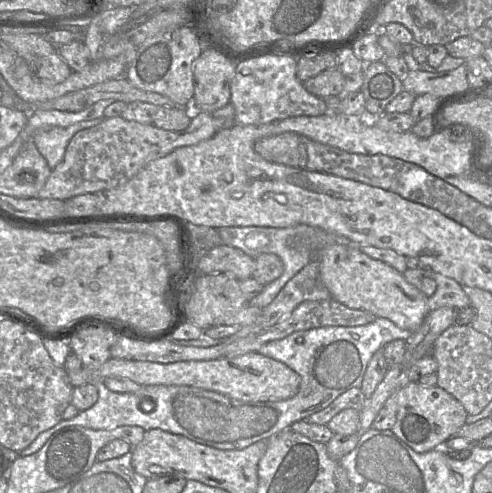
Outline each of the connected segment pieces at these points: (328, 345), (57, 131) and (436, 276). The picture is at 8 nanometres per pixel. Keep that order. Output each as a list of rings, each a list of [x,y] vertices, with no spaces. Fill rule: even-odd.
[[[376,317],[371,323],[362,326],[326,326],[297,331],[283,339],[262,345],[258,350],[260,354],[284,363],[301,377],[296,395],[281,401],[238,400],[216,391],[185,385],[145,385],[136,392],[118,393],[98,381],[95,383],[98,399],[92,407],[80,411],[71,419],[62,419],[54,427],[41,432],[20,452],[20,456],[36,453],[53,434],[67,426],[82,426],[94,430],[110,430],[126,425],[139,426],[145,431],[159,428],[213,448],[240,450],[291,429],[294,422],[304,420],[326,408],[345,391],[360,388],[374,353],[391,341],[407,341],[411,335],[411,331],[397,327],[390,320]],[[143,400],[153,402],[150,411],[142,410]]]
[[[103,119],[86,120],[68,127],[55,127],[51,129],[39,129],[34,134],[34,144],[45,158],[51,170],[59,165],[72,137],[79,131],[100,124]]]
[[[425,270],[436,282],[436,290],[428,298],[428,311],[433,311],[441,307],[451,307],[458,310],[470,306],[470,299],[464,293],[459,283],[439,273]]]

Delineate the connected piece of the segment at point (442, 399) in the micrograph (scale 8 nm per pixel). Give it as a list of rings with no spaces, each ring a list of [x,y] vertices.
[[[408,382],[397,391],[398,410],[392,432],[415,452],[424,453],[443,447],[445,442],[466,424],[469,415],[451,394],[436,386]]]

